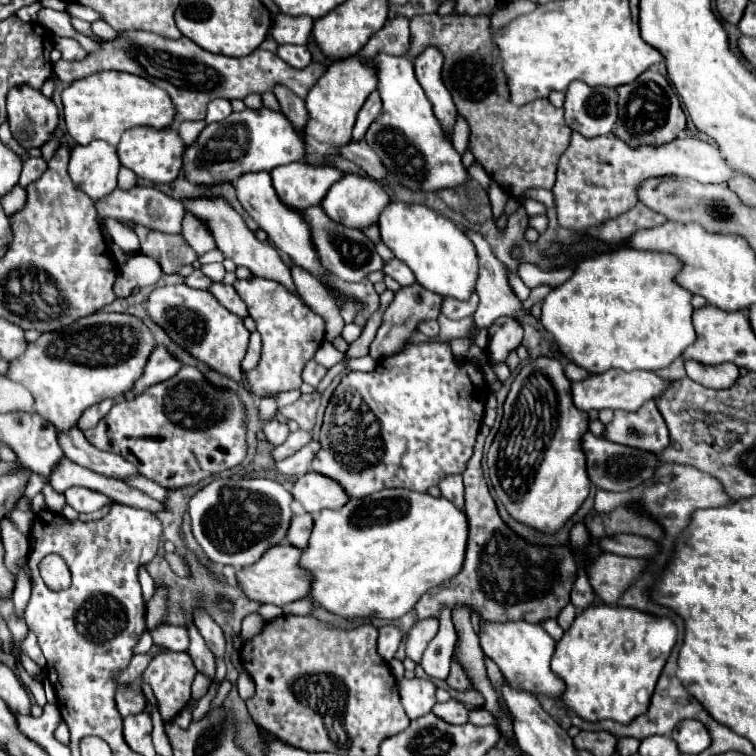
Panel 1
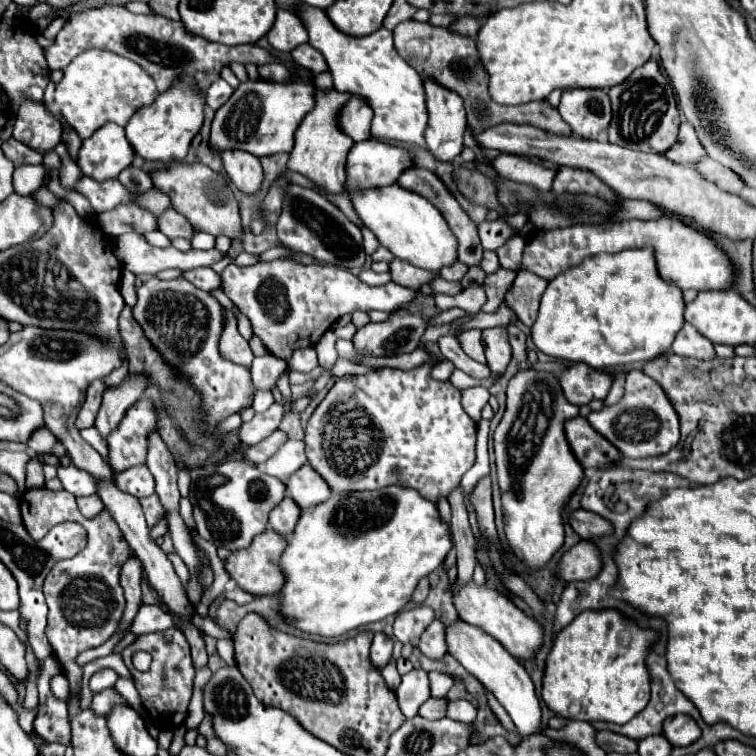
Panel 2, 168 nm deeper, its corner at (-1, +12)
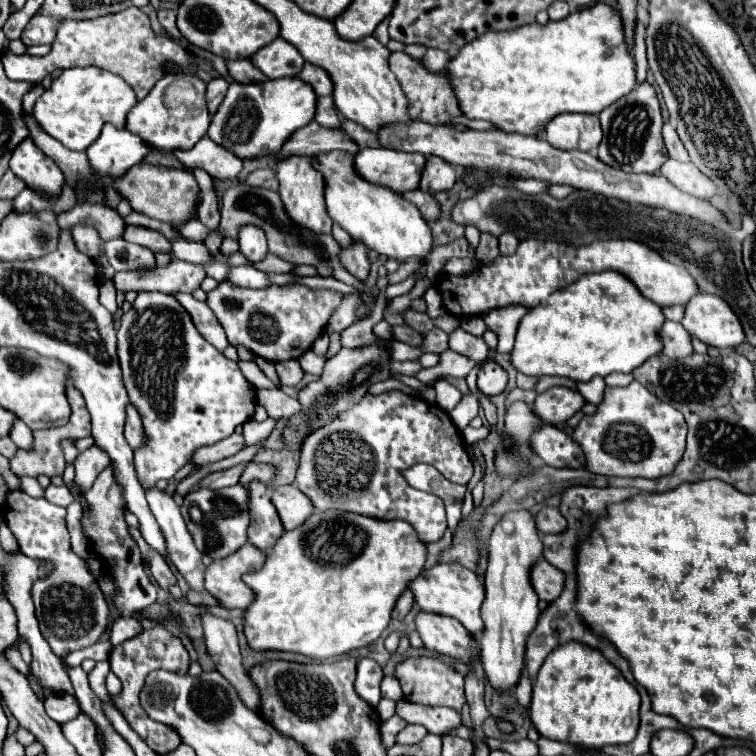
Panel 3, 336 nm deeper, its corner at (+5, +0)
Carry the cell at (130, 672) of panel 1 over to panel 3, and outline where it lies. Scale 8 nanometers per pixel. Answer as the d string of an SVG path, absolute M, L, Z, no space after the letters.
M49 694L49 698L45 700L45 712L57 724L77 718L77 708L79 708L77 700L69 694Z

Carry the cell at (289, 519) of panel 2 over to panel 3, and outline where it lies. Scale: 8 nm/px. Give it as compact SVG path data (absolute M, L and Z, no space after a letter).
M259 480L245 484L245 488L249 490L249 514L251 514L247 540L259 550L269 552L269 548L273 548L273 544L283 534L283 524L269 500L271 488L267 488Z

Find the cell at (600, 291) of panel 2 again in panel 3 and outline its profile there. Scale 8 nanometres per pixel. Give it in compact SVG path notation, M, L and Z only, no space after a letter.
M601 272L581 276L569 288L555 292L539 306L531 308L517 330L515 346L511 350L511 366L531 378L541 376L565 376L575 382L589 382L593 376L607 376L611 372L629 374L641 366L649 356L661 352L661 340L657 340L657 328L665 322L661 306L645 300L625 276L617 272Z

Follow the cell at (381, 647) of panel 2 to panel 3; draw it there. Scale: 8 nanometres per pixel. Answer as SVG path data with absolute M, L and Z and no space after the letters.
M363 658L357 664L357 678L355 678L355 692L367 702L367 704L379 704L381 692L379 684L383 678L383 670L375 660Z

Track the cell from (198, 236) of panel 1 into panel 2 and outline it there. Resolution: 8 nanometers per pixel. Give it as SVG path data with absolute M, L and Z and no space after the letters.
M169 208L163 216L159 216L157 222L159 222L159 230L165 236L169 236L171 240L175 240L175 238L191 240L193 234L195 234L195 228L191 226L191 222L183 214L173 210L173 208Z

